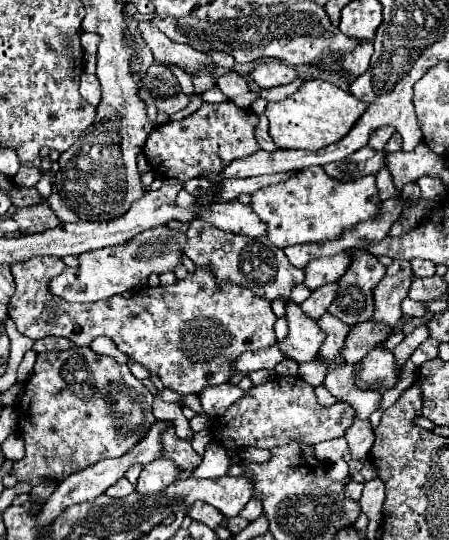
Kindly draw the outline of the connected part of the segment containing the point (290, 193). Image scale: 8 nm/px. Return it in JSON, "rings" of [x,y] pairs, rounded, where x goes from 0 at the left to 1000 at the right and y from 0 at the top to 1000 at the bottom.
{"rings":[[[717,307],[677,311],[637,337],[579,348],[561,359],[557,370],[557,385],[597,419],[592,441],[624,459],[753,444],[771,426],[784,426],[793,415],[833,407],[846,381],[851,370],[837,348],[837,322],[820,322],[788,337],[748,337],[717,315]]]}

